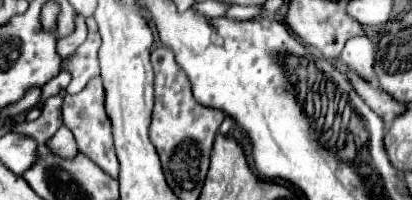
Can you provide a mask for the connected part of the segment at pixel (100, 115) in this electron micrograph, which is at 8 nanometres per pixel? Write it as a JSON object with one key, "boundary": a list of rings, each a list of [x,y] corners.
{"boundary":[[[93,78],[79,94],[73,94],[73,96],[65,94],[65,98],[63,98],[63,124],[73,132],[79,150],[85,156],[89,156],[97,166],[101,166],[103,172],[117,178],[119,160],[115,156],[111,120],[105,112],[105,88],[101,84],[101,78]]]}

